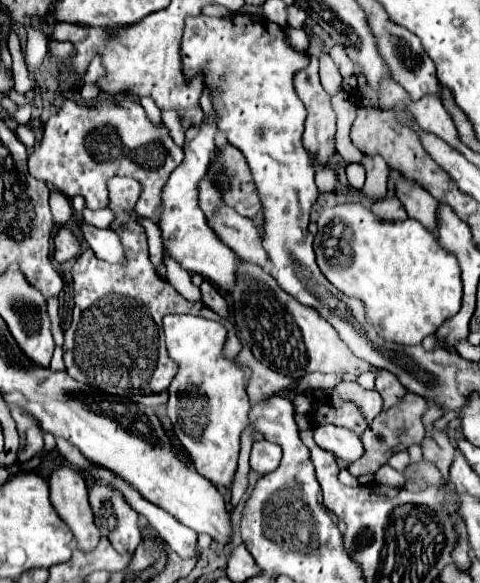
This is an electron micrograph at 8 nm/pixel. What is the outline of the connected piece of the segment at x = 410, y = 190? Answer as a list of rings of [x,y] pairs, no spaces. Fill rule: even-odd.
[[[398,179],[396,181],[396,197],[402,201],[406,213],[410,219],[420,221],[430,233],[436,231],[438,227],[438,207],[440,203],[420,185]]]

